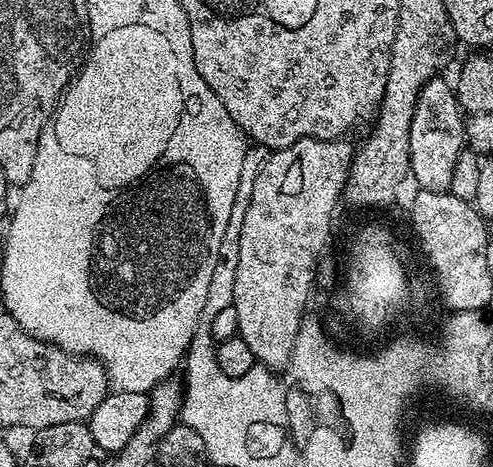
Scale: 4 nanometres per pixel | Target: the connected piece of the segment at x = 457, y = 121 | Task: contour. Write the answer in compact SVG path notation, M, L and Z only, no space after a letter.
M438 76L422 87L414 107L413 122L410 123L409 158L410 175L415 176L420 189L433 192L446 192L453 179L453 168L457 165L458 155L465 148L466 123L459 106L454 87L450 81Z

